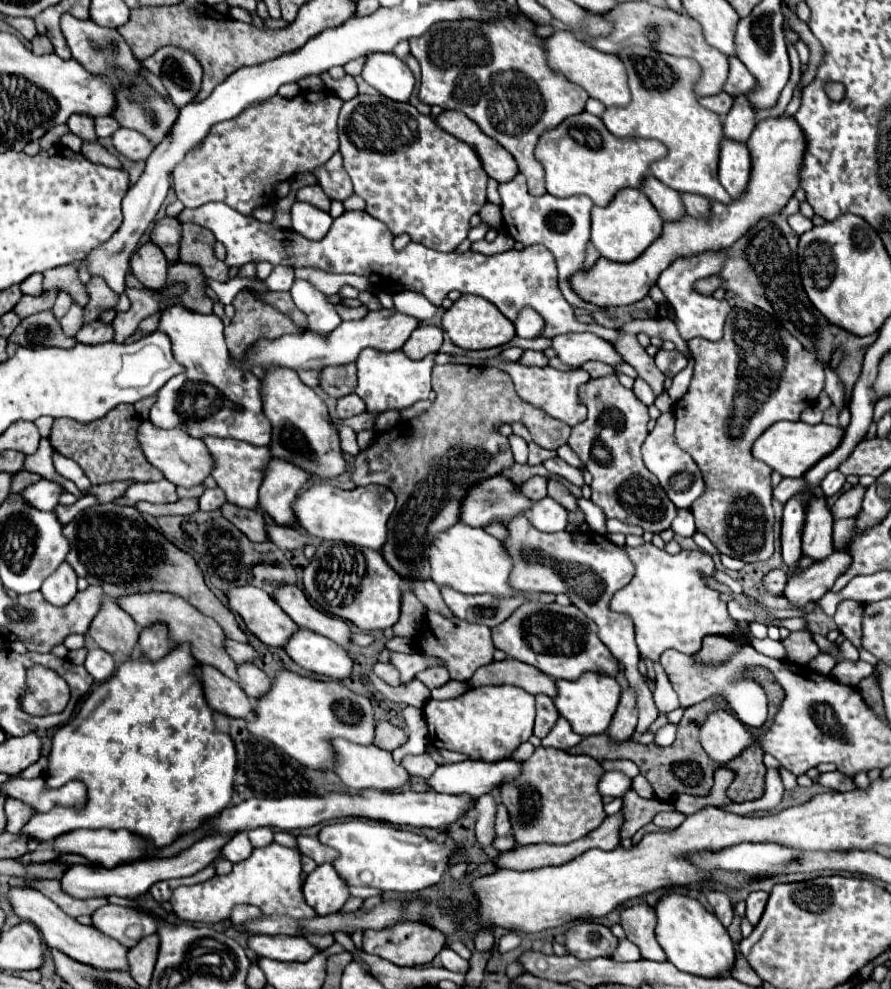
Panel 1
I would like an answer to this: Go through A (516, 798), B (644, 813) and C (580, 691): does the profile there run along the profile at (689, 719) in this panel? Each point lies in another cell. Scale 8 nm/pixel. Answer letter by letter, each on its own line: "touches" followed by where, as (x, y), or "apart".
A: touches (584, 754)
B: touches (663, 800)
C: touches (594, 734)

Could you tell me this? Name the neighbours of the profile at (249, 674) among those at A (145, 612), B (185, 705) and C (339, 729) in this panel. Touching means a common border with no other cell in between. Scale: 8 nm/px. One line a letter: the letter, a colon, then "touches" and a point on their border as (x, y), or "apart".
A: touches (238, 673)
B: apart
C: touches (266, 692)

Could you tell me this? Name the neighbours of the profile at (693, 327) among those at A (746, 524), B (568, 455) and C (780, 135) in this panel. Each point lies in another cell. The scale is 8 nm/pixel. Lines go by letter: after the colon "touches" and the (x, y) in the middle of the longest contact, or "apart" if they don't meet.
A: touches (722, 334)
B: apart
C: touches (686, 256)

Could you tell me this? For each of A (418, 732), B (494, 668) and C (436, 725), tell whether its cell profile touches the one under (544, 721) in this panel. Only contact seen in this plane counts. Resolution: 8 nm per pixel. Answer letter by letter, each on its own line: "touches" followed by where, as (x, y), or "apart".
A: apart
B: touches (545, 694)
C: touches (535, 713)

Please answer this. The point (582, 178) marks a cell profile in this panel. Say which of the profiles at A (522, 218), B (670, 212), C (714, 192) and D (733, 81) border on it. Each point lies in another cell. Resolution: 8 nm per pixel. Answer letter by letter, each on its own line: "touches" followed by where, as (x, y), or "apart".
A: touches (571, 196)
B: touches (644, 180)
C: touches (638, 137)
D: apart

